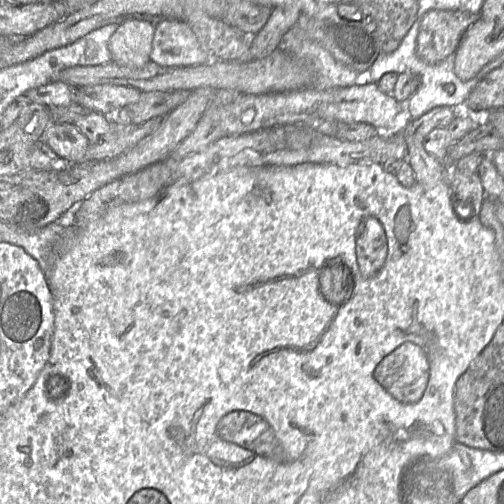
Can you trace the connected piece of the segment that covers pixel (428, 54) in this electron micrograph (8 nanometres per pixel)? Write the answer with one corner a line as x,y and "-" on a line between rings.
429,10
420,24
417,56
428,64
437,64
456,53
465,33
478,16
461,10

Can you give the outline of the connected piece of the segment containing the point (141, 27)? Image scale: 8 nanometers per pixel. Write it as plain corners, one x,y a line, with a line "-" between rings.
127,18
110,37
112,62
129,68
141,68
150,61
155,24
149,19

